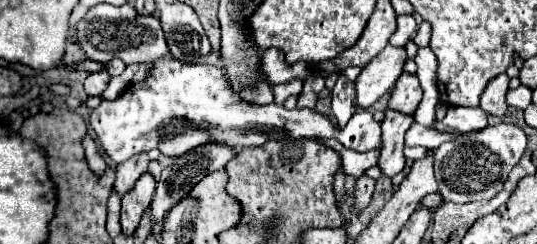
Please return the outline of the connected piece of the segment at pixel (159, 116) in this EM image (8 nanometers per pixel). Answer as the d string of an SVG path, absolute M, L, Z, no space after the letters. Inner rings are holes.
M161 58L153 64L151 76L131 88L127 88L117 100L109 102L103 100L93 112L91 112L91 128L97 134L97 142L103 148L103 152L113 162L125 162L133 154L141 150L153 150L159 148L165 156L181 156L189 152L191 148L197 148L205 142L225 142L229 146L245 148L245 146L261 146L267 140L283 140L287 136L291 138L319 138L329 140L335 138L345 148L351 148L355 152L369 152L381 148L381 126L373 120L373 114L367 110L357 110L351 120L345 124L345 128L337 128L325 114L311 110L311 108L295 108L287 110L283 104L267 104L267 106L253 106L237 98L237 94L231 90L231 86L223 78L223 70L217 66L207 64L183 64L175 62L175 58Z

